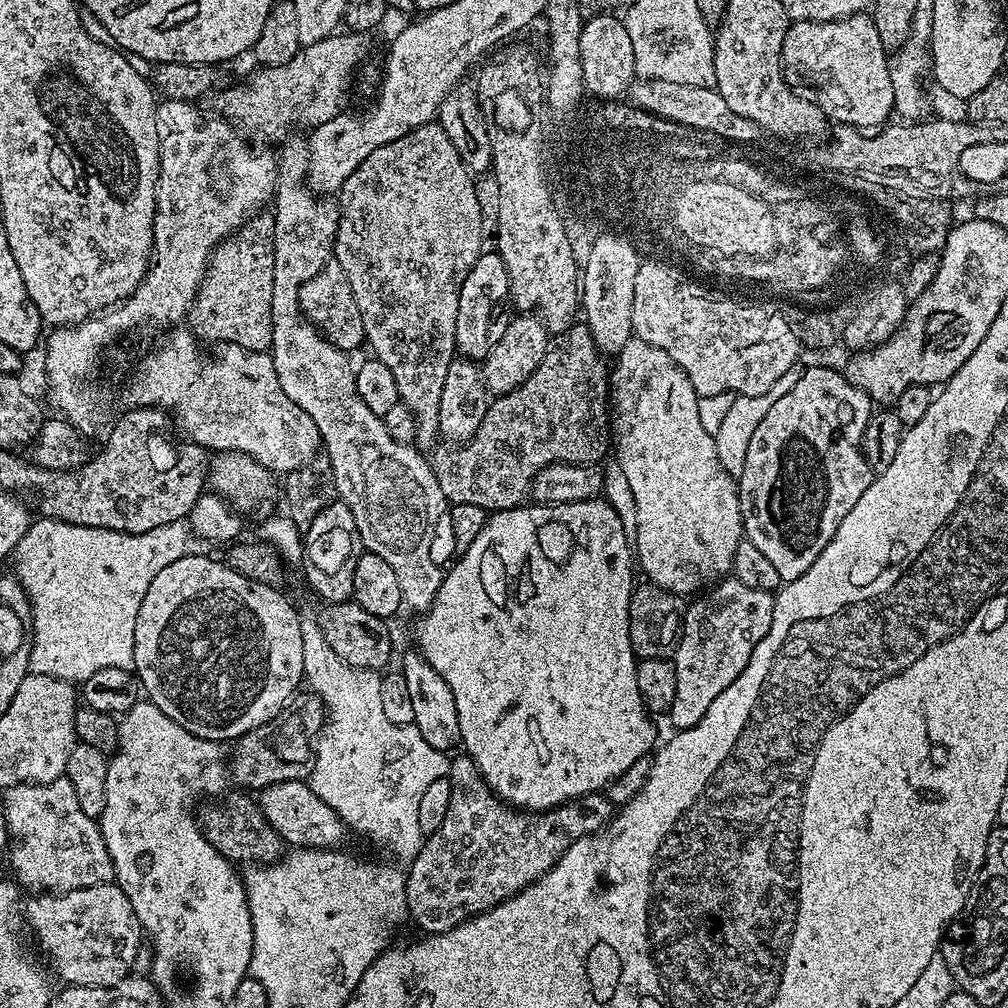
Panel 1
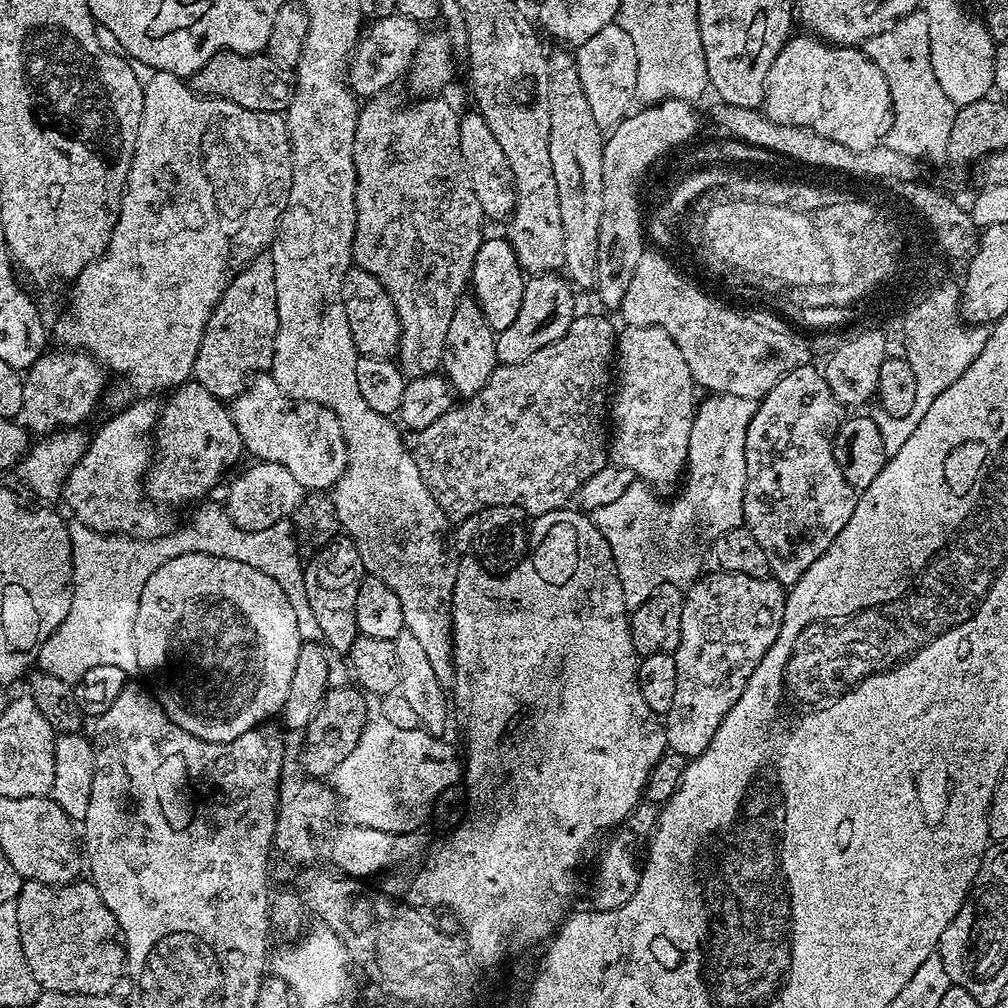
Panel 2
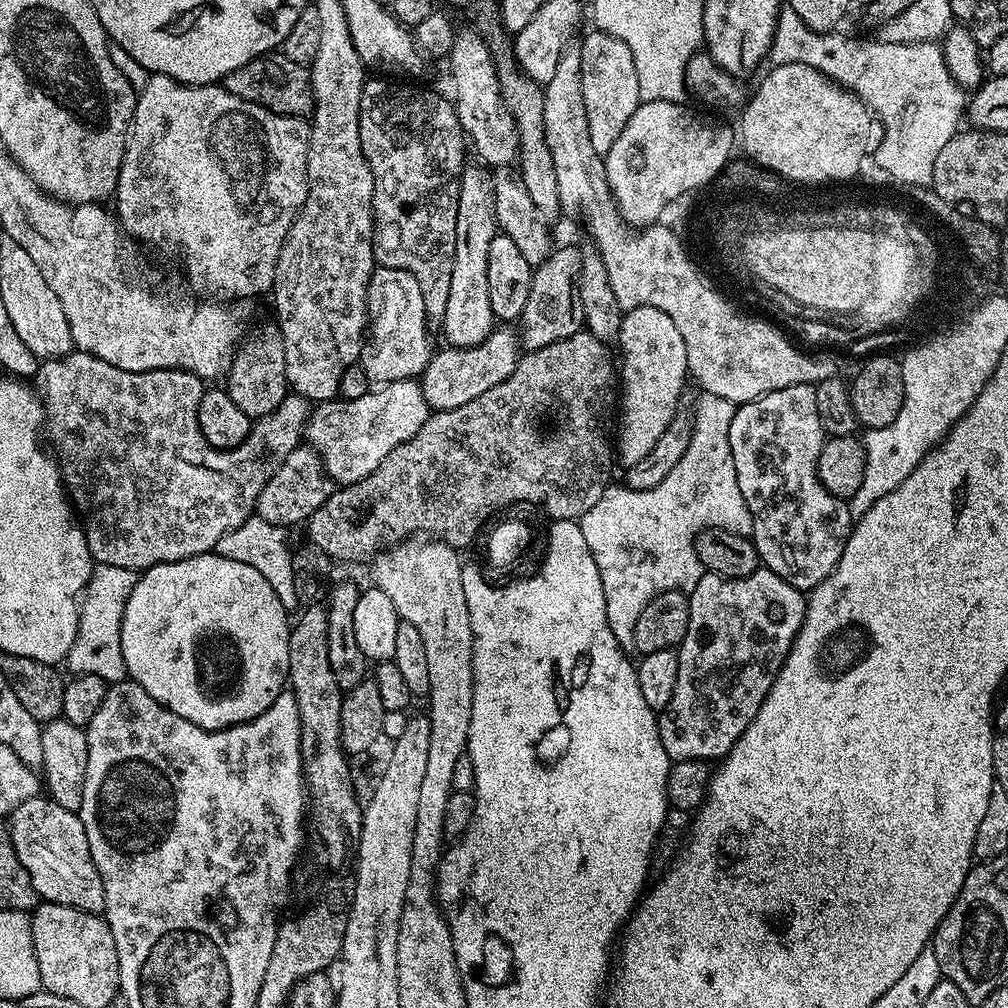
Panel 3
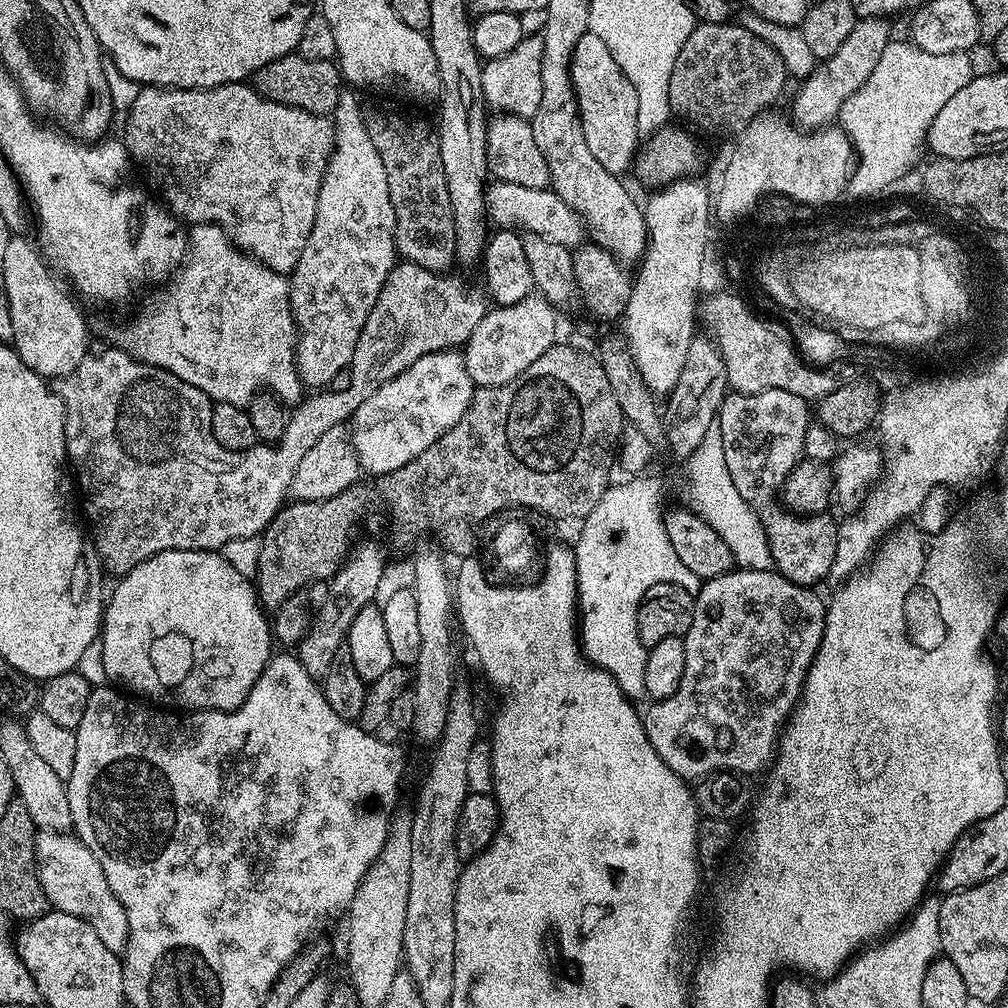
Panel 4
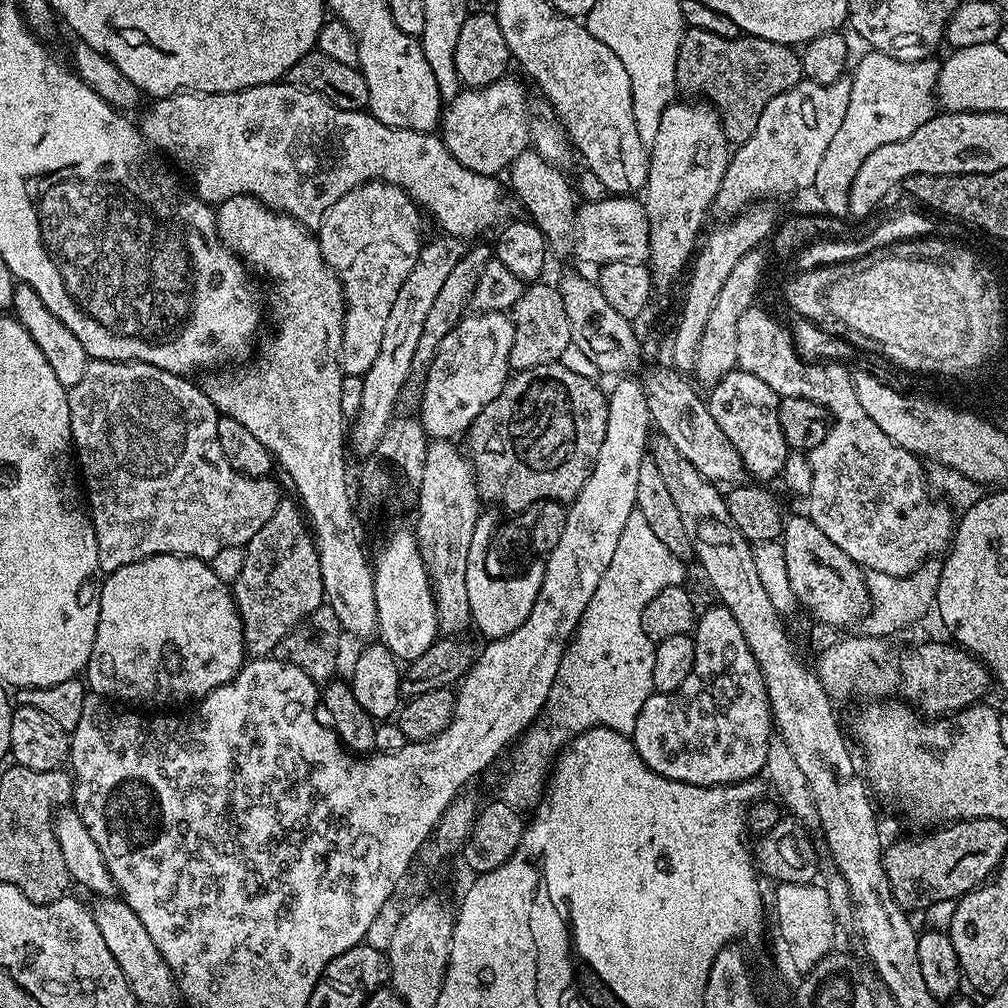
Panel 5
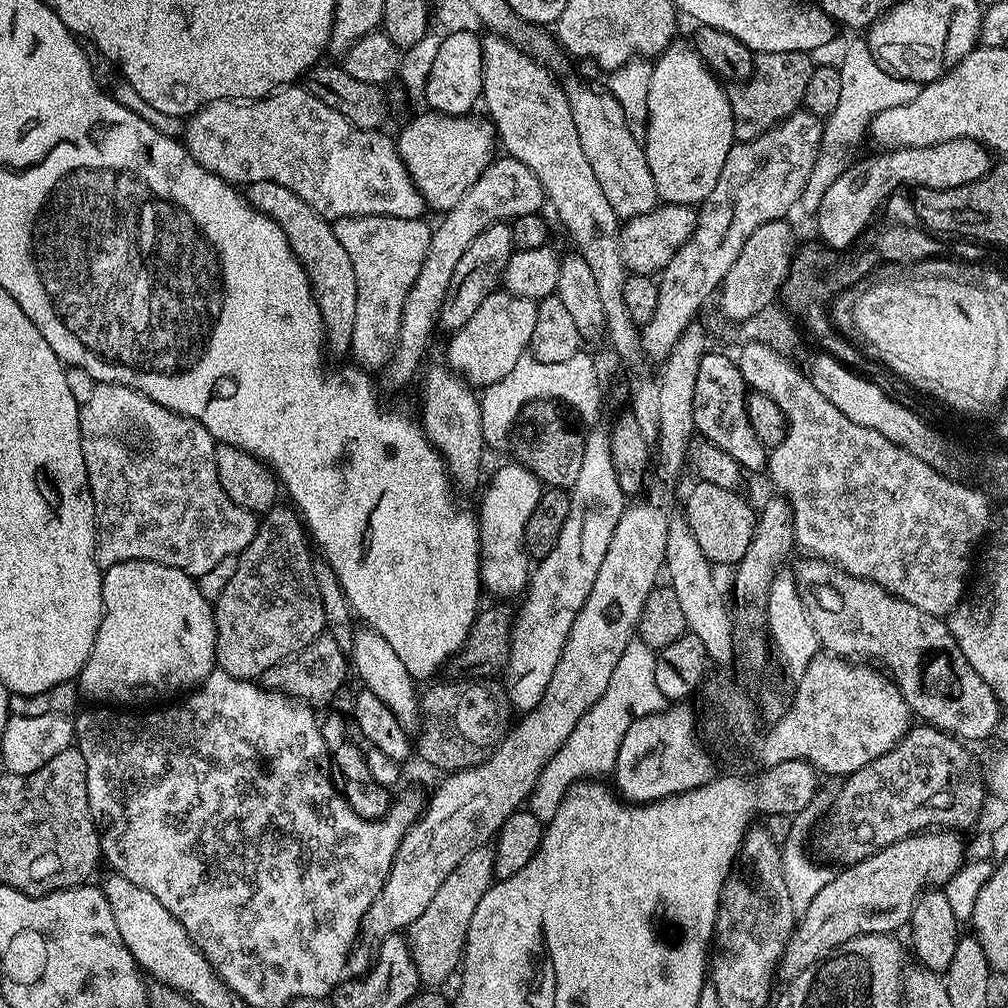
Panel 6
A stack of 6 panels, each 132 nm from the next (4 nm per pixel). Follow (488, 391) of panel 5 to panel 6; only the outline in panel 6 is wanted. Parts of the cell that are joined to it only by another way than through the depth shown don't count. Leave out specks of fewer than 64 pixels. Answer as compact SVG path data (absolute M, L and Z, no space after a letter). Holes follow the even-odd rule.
M503 290L490 293L486 302L478 306L474 318L451 333L447 367L460 373L469 384L480 390L506 378L506 374L514 370L514 362L525 356L526 349L531 345L536 325L536 306L537 301L518 298Z

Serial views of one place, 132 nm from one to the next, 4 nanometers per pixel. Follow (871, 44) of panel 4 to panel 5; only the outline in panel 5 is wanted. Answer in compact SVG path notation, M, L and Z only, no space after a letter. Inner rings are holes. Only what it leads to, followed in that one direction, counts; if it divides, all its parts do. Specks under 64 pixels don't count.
M846 76L830 84L801 79L790 90L778 94L778 98L770 98L770 102L766 102L766 110L762 110L758 118L758 126L754 126L754 134L750 134L750 138L746 138L746 142L731 153L722 186L718 186L715 211L724 215L721 217L732 218L757 202L768 202L771 196L792 196L795 192L811 189L816 183L823 155L846 118L851 89L852 81Z

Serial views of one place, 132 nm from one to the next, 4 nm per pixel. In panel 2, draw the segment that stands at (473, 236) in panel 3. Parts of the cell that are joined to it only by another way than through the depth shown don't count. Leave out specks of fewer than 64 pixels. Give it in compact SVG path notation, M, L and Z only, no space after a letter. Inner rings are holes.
M471 295L461 296L458 306L454 306L454 318L450 318L450 326L446 329L442 365L442 375L457 397L470 397L486 386L490 374L498 367L496 337L497 333L493 332L482 314L480 303Z

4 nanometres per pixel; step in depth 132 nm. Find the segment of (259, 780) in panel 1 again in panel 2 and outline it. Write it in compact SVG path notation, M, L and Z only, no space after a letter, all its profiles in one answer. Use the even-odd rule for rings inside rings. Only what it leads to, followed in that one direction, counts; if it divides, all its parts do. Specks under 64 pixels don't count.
M329 687L324 701L318 706L314 723L308 727L306 755L302 760L308 775L317 778L331 777L332 772L358 744L362 726L366 724L368 717L368 706L369 701L359 687Z

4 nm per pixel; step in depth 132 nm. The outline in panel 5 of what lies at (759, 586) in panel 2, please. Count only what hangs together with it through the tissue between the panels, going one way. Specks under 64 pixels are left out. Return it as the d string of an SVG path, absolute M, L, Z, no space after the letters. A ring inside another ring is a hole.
M723 606L715 607L708 608L705 612L701 611L694 625L694 635L692 636L694 666L690 666L690 674L686 674L686 682L682 682L682 686L678 686L678 690L673 692L654 691L650 698L646 698L646 702L642 702L642 710L634 722L634 730L630 733L630 739L636 748L636 753L650 770L678 782L700 784L703 788L711 788L713 784L739 784L742 780L759 777L765 771L764 763L767 760L770 740L774 735L772 711L768 708L768 695L764 679L758 670L758 662L754 658L754 654L750 654L750 646L746 646L746 638L742 638L742 630L739 629L738 622L734 622L734 614L730 614L730 610L726 610Z

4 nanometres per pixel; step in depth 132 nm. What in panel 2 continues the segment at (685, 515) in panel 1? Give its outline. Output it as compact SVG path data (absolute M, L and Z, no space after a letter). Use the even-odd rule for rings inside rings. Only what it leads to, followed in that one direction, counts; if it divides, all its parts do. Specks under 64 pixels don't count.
M633 324L621 327L616 337L616 357L614 360L614 368L618 375L615 377L614 399L610 404L610 460L611 463L622 466L626 470L630 470L635 474L637 481L643 482L653 489L668 488L672 483L679 481L685 475L686 465L688 462L688 447L690 446L690 430L692 423L696 417L696 409L698 407L698 396L692 393L694 389L694 381L690 374L690 366L686 366L686 358L682 358L682 350L678 350L678 346L674 342L674 338L670 338L670 334L666 334L664 328L658 326L634 326Z

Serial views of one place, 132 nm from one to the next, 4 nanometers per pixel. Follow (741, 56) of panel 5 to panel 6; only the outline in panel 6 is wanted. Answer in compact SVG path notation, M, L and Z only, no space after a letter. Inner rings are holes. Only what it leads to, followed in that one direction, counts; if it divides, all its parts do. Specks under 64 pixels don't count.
M761 52L755 57L752 77L728 92L737 141L753 140L766 134L766 130L780 124L803 105L814 67L812 59L807 52Z

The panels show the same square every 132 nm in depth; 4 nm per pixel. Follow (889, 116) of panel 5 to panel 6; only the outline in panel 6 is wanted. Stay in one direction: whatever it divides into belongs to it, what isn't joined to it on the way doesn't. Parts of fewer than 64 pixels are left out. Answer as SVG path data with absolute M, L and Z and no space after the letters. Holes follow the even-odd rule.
M864 38L849 42L844 57L838 61L838 67L842 78L842 95L837 108L823 121L823 145L817 154L813 169L810 170L810 176L806 179L805 189L800 195L799 211L802 210L808 214L815 214L822 202L822 194L830 190L834 178L843 174L846 167L844 151L854 147L863 136L865 139L872 119L882 114L882 110L890 110L894 106L902 106L910 102L921 89L919 84L886 74L886 70L878 66L867 39Z

